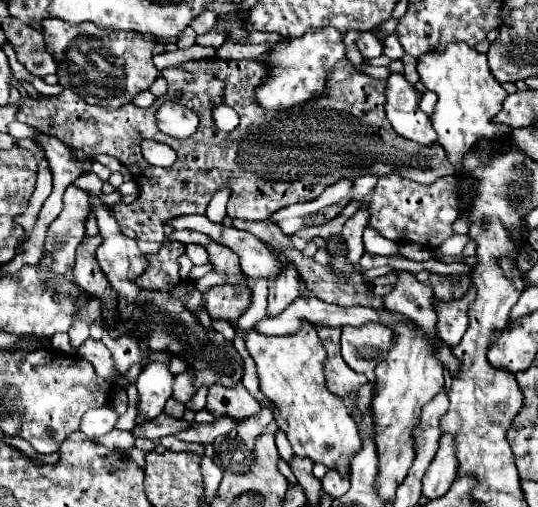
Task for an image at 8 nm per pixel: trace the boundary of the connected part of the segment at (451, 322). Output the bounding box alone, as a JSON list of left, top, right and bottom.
[435,289,475,345]

